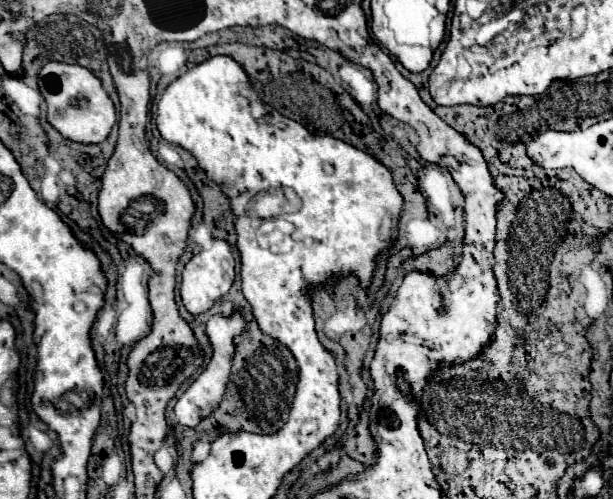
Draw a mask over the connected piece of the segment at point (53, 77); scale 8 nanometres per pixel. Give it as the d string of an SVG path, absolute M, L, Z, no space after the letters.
M50 61L38 75L38 87L46 99L46 119L62 137L76 143L102 143L108 137L116 123L116 109L92 71L80 65Z

